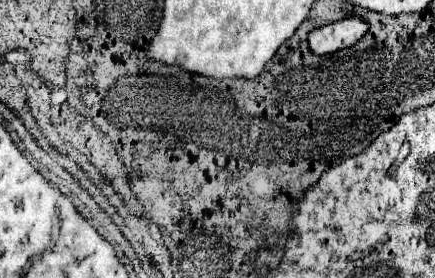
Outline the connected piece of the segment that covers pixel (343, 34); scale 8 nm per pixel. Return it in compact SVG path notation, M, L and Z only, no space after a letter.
M346 17L336 23L328 23L314 29L308 35L308 43L316 55L326 55L342 47L352 47L366 31L368 31L368 23L364 19Z

